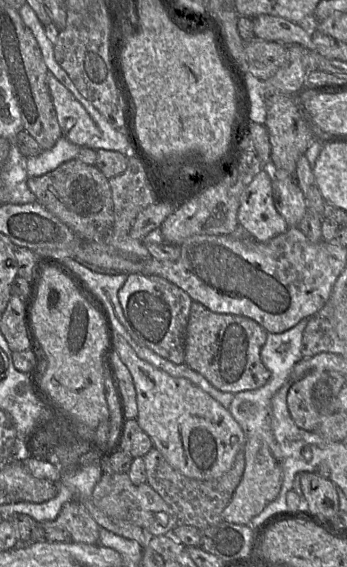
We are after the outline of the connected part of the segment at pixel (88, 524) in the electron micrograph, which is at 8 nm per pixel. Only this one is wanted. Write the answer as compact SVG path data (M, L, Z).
M80 502L63 505L56 519L39 523L44 529L60 529L71 536L73 542L98 544L100 526Z

